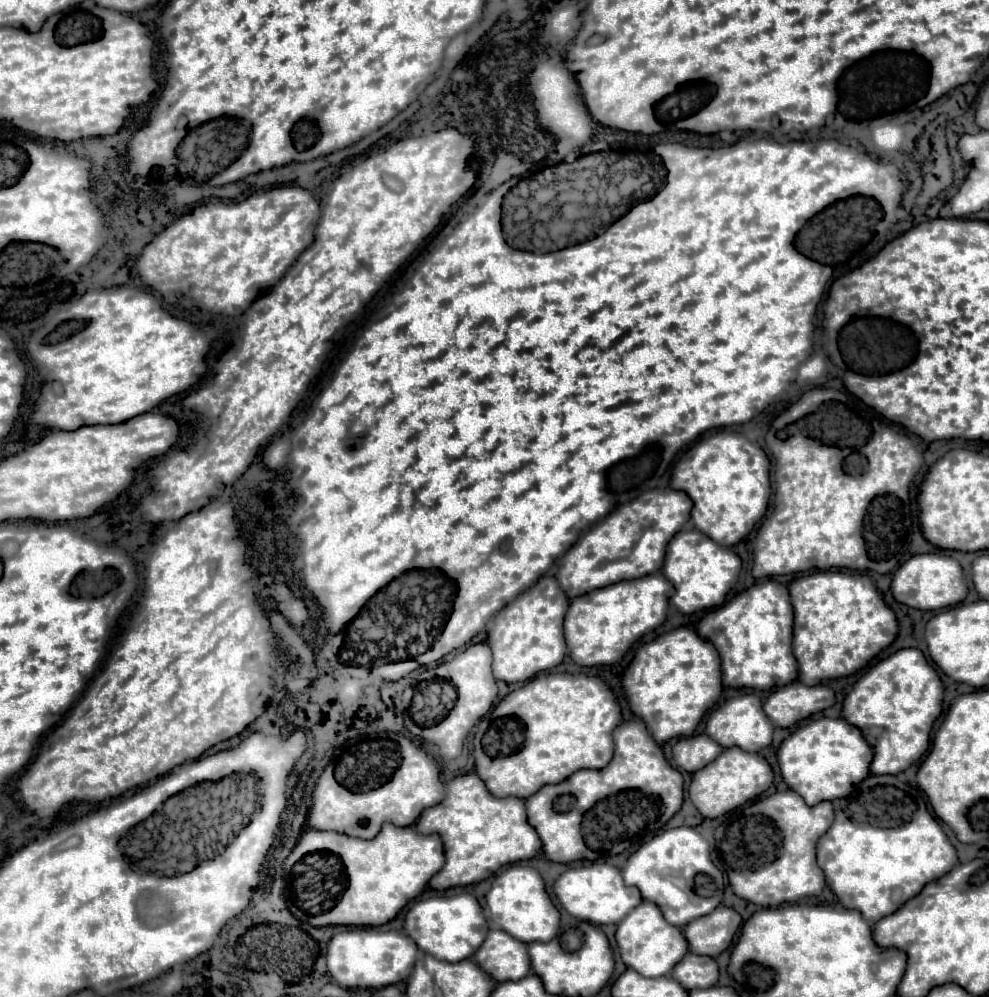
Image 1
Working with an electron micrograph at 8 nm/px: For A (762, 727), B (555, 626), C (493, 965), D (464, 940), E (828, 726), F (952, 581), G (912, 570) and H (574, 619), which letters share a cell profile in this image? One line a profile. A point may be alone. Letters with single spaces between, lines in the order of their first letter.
A
B
C
D
E
F G
H

